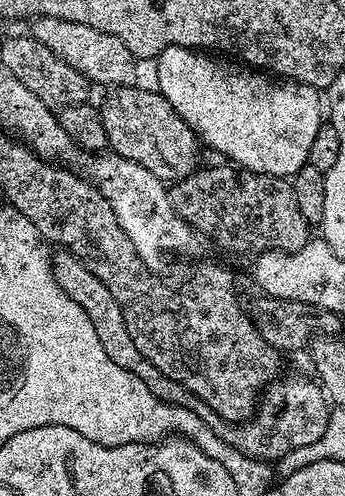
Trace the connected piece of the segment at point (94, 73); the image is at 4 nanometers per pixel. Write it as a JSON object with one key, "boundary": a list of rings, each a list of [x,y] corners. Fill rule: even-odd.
{"boundary":[[[40,16],[30,21],[30,35],[35,37],[41,46],[49,46],[57,58],[61,58],[73,70],[77,70],[92,85],[131,86],[134,82],[135,55],[121,42],[121,38],[113,38],[113,34],[105,34],[101,30],[93,30],[93,26],[81,26],[77,22],[65,22],[61,18]]]}

